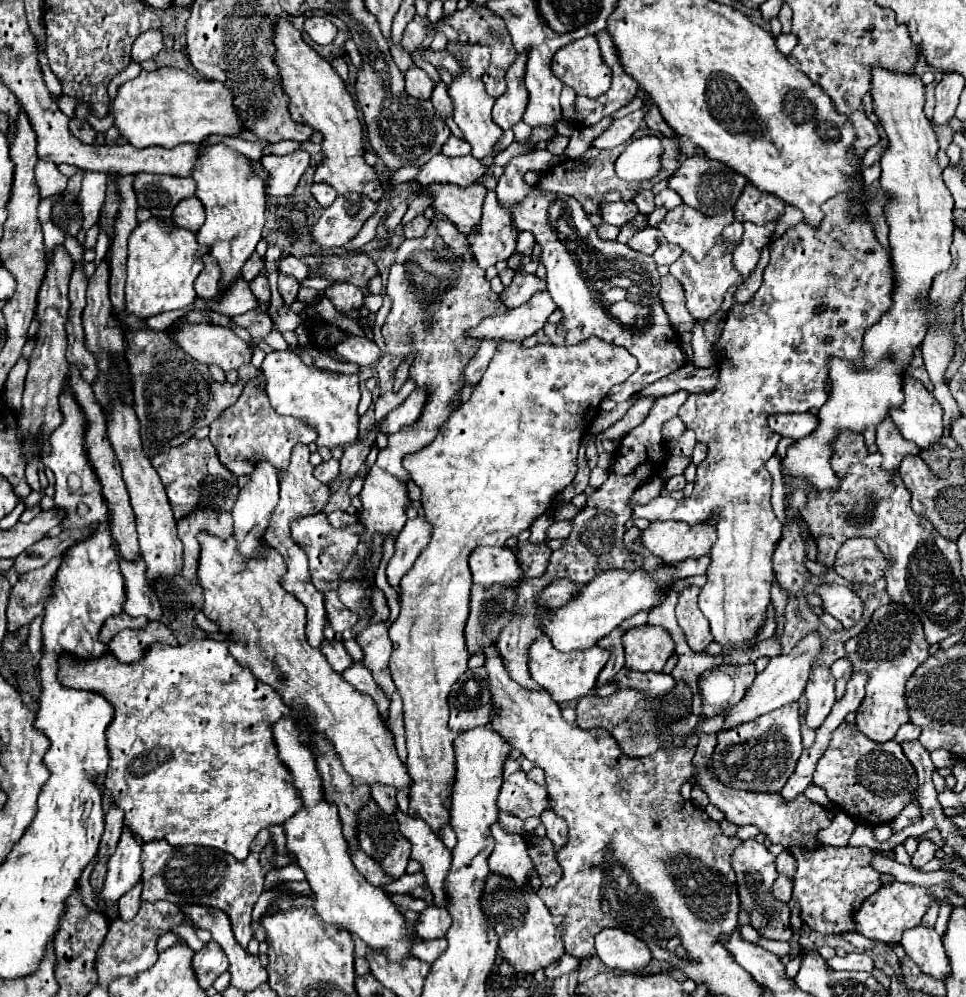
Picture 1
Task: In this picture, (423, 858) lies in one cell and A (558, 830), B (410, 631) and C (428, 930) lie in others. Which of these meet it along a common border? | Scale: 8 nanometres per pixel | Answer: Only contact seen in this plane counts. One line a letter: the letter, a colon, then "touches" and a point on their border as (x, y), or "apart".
A: apart
B: touches (425, 821)
C: touches (439, 906)

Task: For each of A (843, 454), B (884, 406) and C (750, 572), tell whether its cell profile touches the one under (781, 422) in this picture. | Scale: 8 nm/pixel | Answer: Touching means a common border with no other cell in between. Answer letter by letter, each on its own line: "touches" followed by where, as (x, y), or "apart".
A: apart
B: touches (813, 431)
C: touches (782, 412)

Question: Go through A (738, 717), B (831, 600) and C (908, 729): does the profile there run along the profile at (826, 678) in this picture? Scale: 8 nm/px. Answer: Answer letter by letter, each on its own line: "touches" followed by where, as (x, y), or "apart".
A: touches (807, 679)
B: apart
C: apart

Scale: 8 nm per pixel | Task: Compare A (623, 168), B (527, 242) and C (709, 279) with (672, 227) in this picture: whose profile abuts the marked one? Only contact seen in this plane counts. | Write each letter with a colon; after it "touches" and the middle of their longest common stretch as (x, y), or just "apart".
A: apart
B: apart
C: touches (705, 253)

